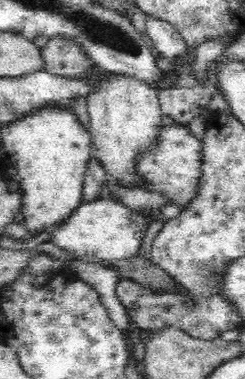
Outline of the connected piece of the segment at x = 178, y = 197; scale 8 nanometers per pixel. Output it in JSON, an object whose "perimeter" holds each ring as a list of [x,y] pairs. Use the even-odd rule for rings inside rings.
{"perimeter":[[[178,123],[161,126],[158,141],[138,153],[134,159],[134,170],[142,180],[144,189],[166,198],[166,204],[178,206],[183,212],[197,196],[203,176],[203,140],[198,139],[188,125]]]}

